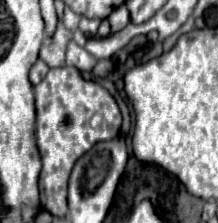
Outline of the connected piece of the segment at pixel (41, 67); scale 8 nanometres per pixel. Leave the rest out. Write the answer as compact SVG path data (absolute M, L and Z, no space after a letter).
M38 60L38 62L32 66L32 70L30 70L30 82L32 82L32 84L38 84L38 82L46 76L48 70L50 70L48 64L46 64L44 60Z

